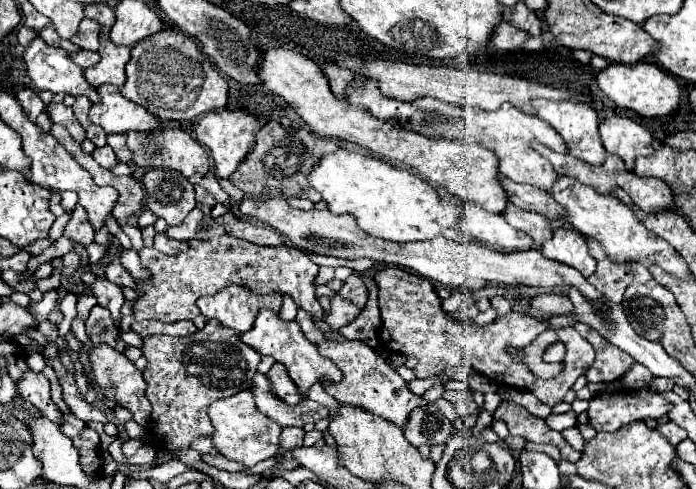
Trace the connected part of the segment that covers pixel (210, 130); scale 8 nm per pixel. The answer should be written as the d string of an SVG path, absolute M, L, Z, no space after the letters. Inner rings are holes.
M218 110L218 112L208 112L202 116L202 120L198 122L196 126L196 140L200 144L204 144L212 158L214 158L214 176L220 180L220 178L228 178L236 168L238 164L248 156L248 152L252 152L254 148L254 136L256 132L262 128L262 120L248 114L248 112L242 112L242 110Z

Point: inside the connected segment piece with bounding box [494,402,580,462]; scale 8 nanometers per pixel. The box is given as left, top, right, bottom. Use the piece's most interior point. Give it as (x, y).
(520, 422)

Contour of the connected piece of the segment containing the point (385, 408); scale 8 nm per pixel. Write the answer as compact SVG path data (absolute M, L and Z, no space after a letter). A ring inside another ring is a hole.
M348 340L348 342L322 342L318 344L318 350L324 358L330 358L344 374L344 380L336 386L324 386L324 390L338 400L338 404L344 406L356 406L370 414L376 414L384 420L390 420L398 428L404 428L408 422L408 416L412 410L426 406L428 402L422 396L416 396L408 390L408 384L396 374L396 370L380 358L370 346L366 346L360 340Z

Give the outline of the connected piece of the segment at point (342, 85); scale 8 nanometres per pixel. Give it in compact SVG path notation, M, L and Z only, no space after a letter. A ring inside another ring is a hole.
M328 60L328 62L324 64L324 74L326 74L328 82L330 82L332 92L334 92L338 98L346 100L344 90L346 90L346 86L348 86L348 82L352 82L354 72L348 70L348 68L340 68L340 66L336 66L336 62Z

